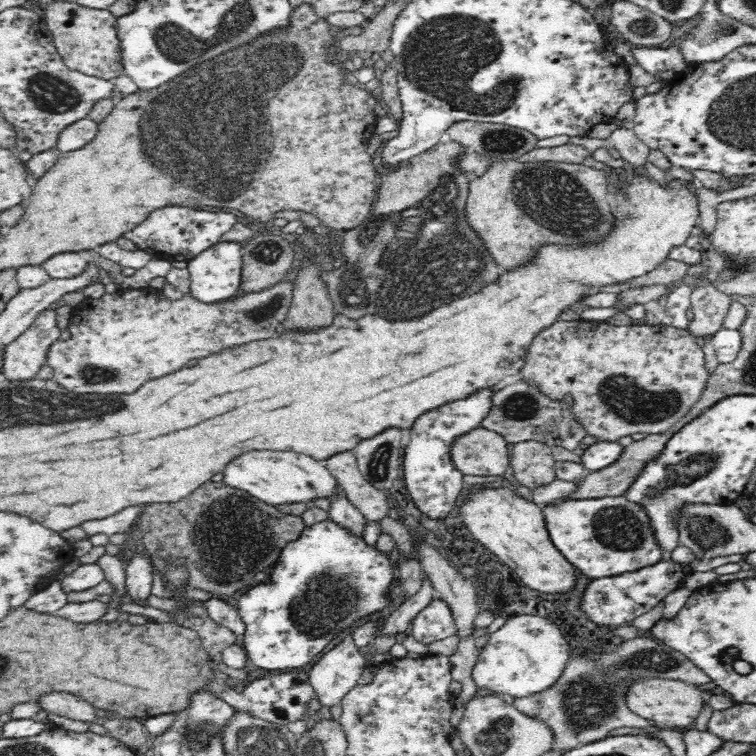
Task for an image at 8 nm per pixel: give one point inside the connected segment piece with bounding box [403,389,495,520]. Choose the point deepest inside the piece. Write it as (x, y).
(434, 484)

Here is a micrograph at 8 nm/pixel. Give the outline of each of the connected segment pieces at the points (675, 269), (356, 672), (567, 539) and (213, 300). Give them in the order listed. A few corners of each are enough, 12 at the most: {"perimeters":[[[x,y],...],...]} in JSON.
{"perimeters":[[[666,260],[644,277],[616,285],[610,291],[619,294],[625,287],[680,282],[688,264]],[[348,635],[313,665],[324,709],[358,684],[367,655]],[[624,495],[543,505],[590,580],[657,564],[645,506]],[[220,241],[187,261],[190,294],[221,304],[241,290],[240,243]]]}

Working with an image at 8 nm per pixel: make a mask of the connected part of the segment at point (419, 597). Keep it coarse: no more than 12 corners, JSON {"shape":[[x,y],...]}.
{"shape":[[428,575],[416,594],[384,620],[381,634],[405,633],[436,597]]}

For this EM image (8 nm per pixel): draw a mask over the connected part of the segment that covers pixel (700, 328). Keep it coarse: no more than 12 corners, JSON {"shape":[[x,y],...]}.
{"shape":[[712,285],[694,289],[695,336],[723,328],[733,300]]}

